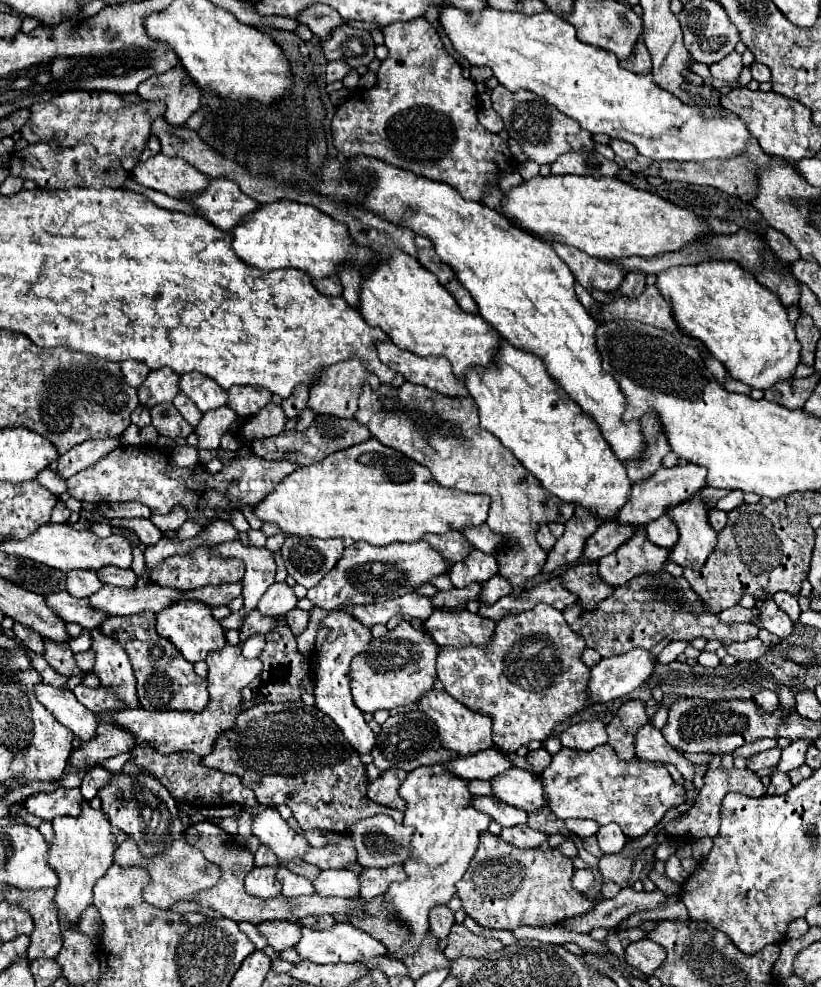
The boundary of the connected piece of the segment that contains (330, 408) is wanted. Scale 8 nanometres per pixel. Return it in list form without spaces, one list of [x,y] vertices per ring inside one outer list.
[[[350,357],[346,361],[340,361],[332,367],[326,367],[320,373],[320,383],[312,387],[308,407],[318,415],[334,415],[338,418],[353,418],[358,410],[358,398],[364,381],[368,381],[370,371],[362,365],[360,357]]]

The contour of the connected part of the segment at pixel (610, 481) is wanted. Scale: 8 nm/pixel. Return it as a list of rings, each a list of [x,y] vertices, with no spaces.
[[[502,339],[496,361],[490,367],[478,367],[468,371],[466,389],[478,405],[480,425],[492,431],[502,441],[502,445],[508,447],[514,457],[528,471],[534,473],[534,477],[542,483],[544,489],[548,489],[562,501],[570,501],[582,505],[584,509],[590,509],[602,521],[616,519],[618,511],[630,499],[632,483],[626,475],[626,469],[600,435],[598,425],[590,417],[586,417],[570,397],[566,397],[566,393],[556,385],[556,381],[544,371],[544,363],[538,361],[536,355],[514,349],[508,341]]]

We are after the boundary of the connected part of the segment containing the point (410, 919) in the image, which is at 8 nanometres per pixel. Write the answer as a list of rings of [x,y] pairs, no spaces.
[[[430,765],[424,769],[414,769],[412,773],[408,773],[406,781],[400,787],[400,795],[406,801],[406,813],[404,813],[404,825],[414,825],[416,833],[412,835],[412,857],[404,863],[404,871],[408,873],[408,879],[404,883],[392,883],[388,893],[386,893],[386,901],[388,901],[388,909],[396,911],[398,917],[408,925],[408,929],[412,929],[412,939],[398,951],[398,953],[388,953],[394,959],[404,959],[408,953],[412,953],[422,937],[428,933],[428,913],[434,905],[446,905],[450,901],[450,897],[456,893],[456,881],[460,881],[478,849],[478,837],[482,831],[488,829],[492,817],[476,811],[472,807],[472,799],[474,795],[468,791],[468,779],[460,779],[452,773],[446,773],[444,765]]]

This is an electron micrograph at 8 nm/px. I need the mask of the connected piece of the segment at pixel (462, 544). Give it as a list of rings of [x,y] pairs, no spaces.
[[[450,531],[444,535],[426,535],[426,541],[452,563],[462,561],[474,549],[474,545],[460,531]]]

